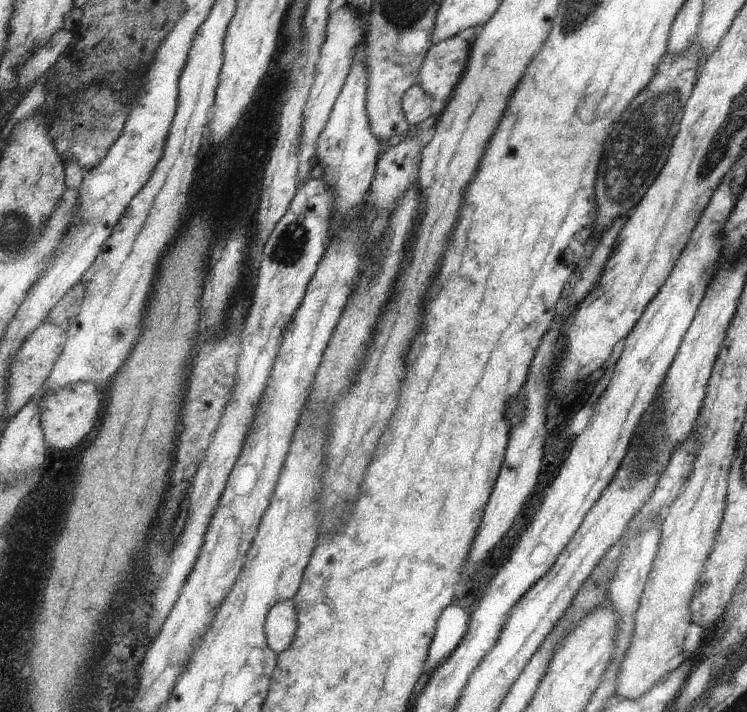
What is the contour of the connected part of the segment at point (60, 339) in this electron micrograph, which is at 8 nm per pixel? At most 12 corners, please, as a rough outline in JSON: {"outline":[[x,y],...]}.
{"outline":[[49,318],[11,363],[8,422],[42,390],[66,342]]}

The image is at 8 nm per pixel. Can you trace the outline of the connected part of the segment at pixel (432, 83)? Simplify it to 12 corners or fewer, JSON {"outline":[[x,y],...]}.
{"outline":[[459,35],[428,51],[419,84],[448,102],[469,60]]}

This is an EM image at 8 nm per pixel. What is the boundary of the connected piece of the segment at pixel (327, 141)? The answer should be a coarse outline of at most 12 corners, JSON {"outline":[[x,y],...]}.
{"outline":[[354,62],[314,161],[347,214],[369,192],[384,149]]}

